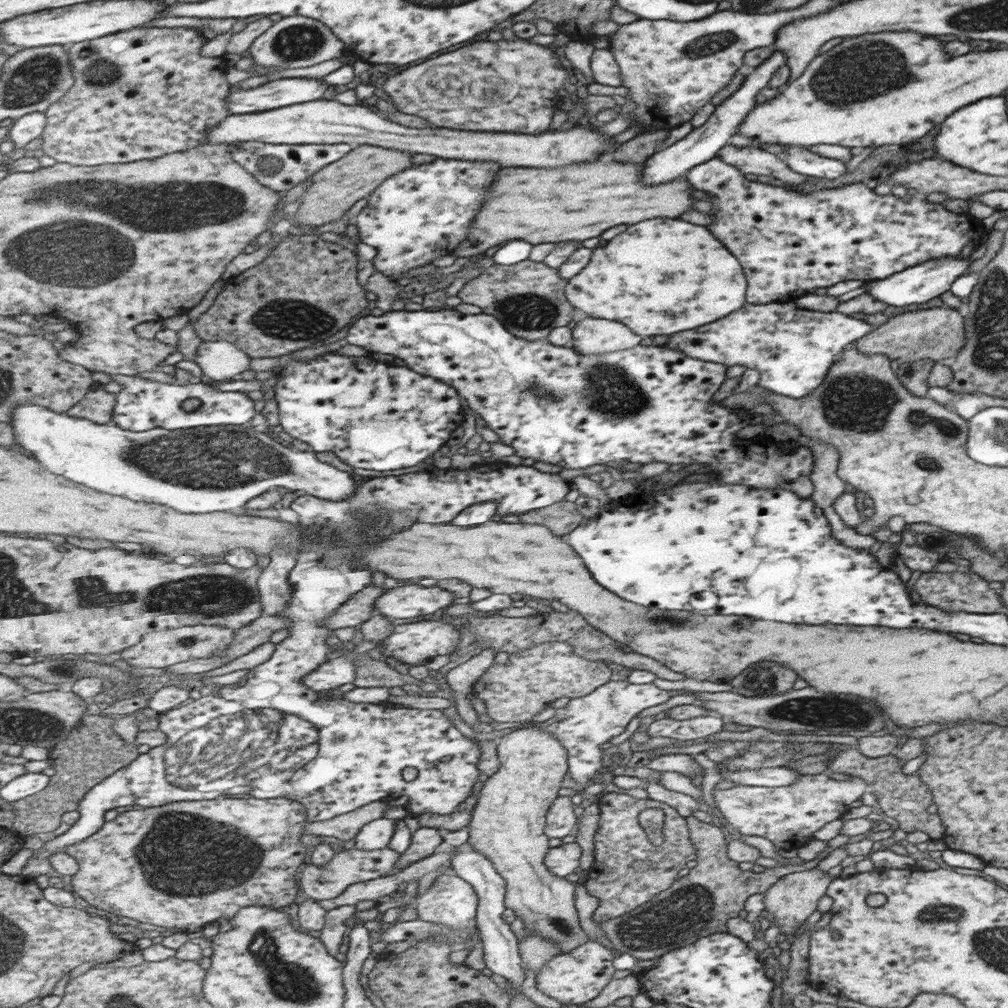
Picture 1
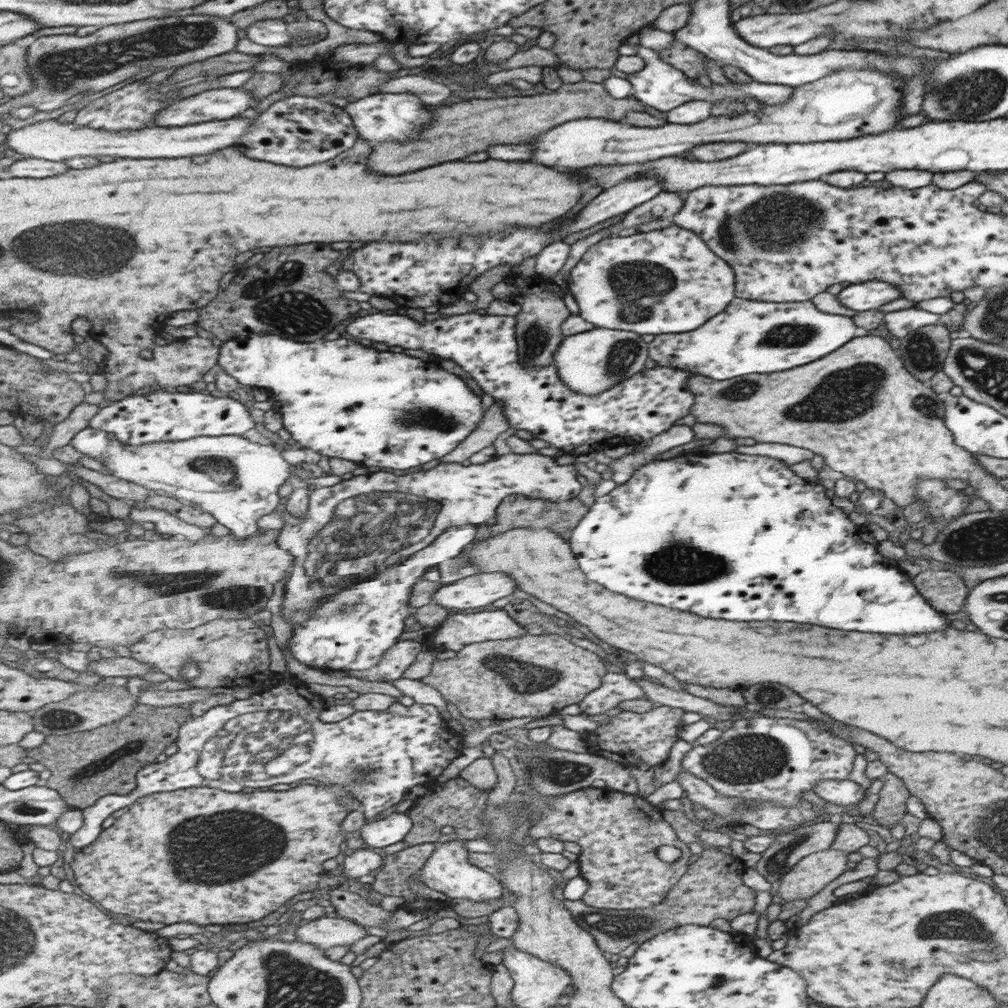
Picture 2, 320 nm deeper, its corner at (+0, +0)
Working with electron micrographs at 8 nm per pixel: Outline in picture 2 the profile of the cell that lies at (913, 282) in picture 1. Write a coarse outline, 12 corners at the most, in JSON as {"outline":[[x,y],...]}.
{"outline":[[880,281],[843,285],[841,306],[857,312],[899,297]]}

